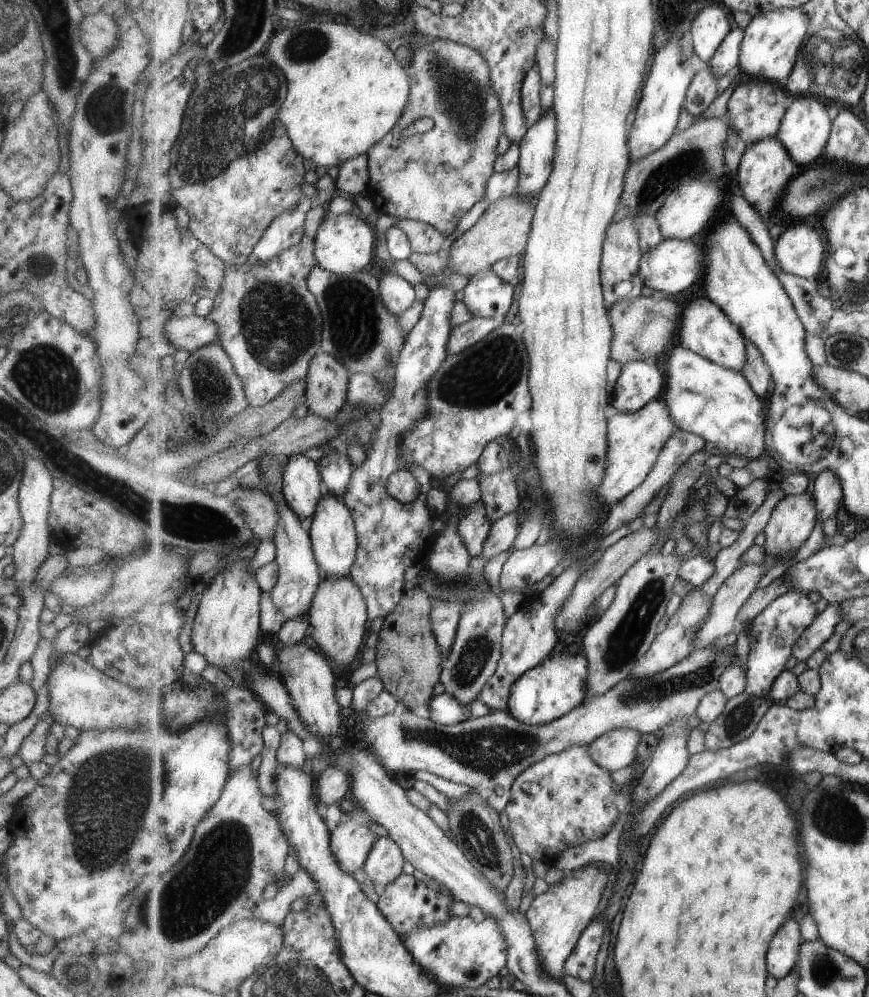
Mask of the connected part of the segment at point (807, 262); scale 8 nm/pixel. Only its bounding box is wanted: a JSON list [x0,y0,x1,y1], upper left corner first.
[775,222,828,279]

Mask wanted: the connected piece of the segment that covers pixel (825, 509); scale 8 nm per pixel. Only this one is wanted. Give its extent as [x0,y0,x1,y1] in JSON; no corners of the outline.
[811,469,844,521]

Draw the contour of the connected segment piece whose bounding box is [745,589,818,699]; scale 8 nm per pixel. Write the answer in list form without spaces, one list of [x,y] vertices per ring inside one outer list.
[[[793,589],[776,598],[767,608],[752,620],[752,640],[749,642],[749,657],[747,659],[747,692],[753,696],[770,698],[771,687],[775,679],[785,670],[787,660],[794,654],[794,646],[802,634],[814,624],[818,617],[815,602]]]

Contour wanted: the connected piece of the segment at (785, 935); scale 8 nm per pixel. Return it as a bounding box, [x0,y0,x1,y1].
[766,920,803,979]

